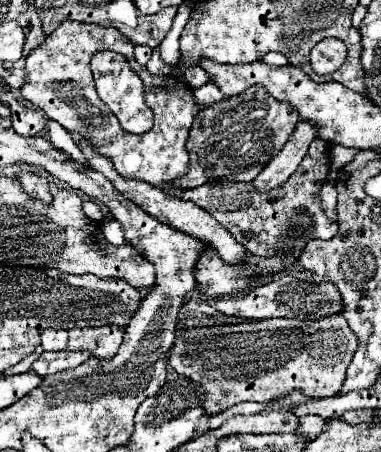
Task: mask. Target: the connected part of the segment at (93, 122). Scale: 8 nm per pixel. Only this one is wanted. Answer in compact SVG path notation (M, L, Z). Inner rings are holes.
M63 22L53 34L47 36L41 46L33 48L25 60L27 82L21 88L21 96L33 102L35 108L43 110L49 120L59 122L75 138L75 142L85 140L101 156L107 156L123 178L163 186L187 172L189 156L185 150L185 142L197 114L193 92L185 84L175 82L171 76L151 76L145 66L139 66L133 56L133 44L121 32L97 24ZM99 50L123 54L131 68L141 76L147 104L155 116L155 124L149 132L141 136L125 132L113 112L109 112L109 108L105 108L105 104L97 96L89 62L93 58L93 52Z

